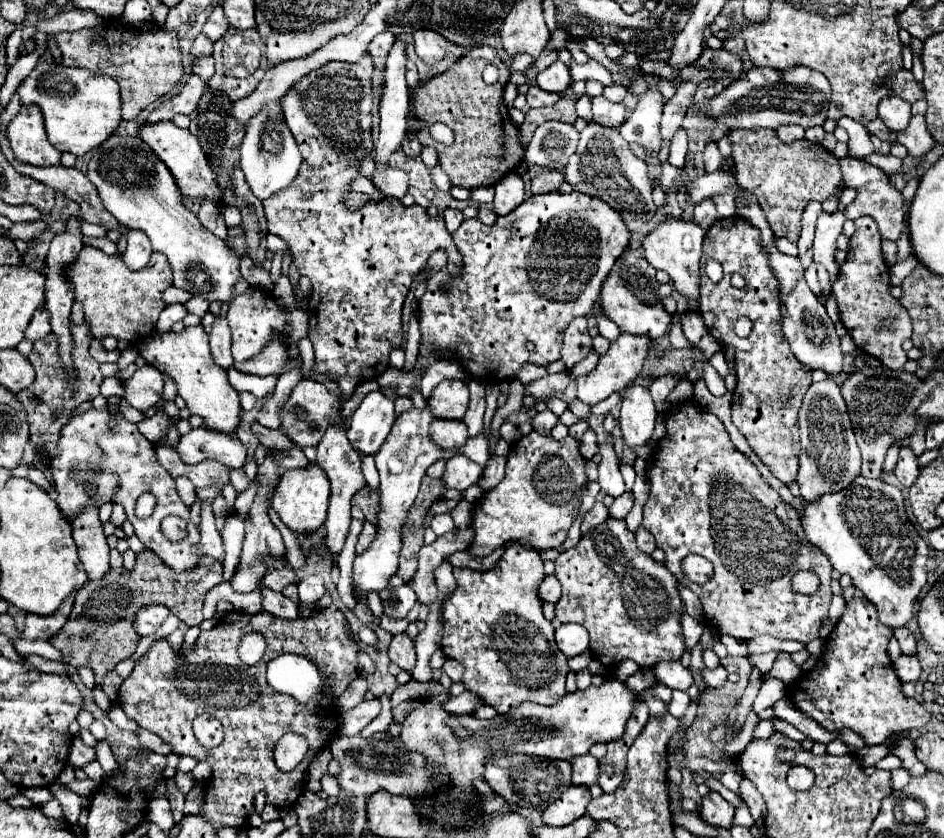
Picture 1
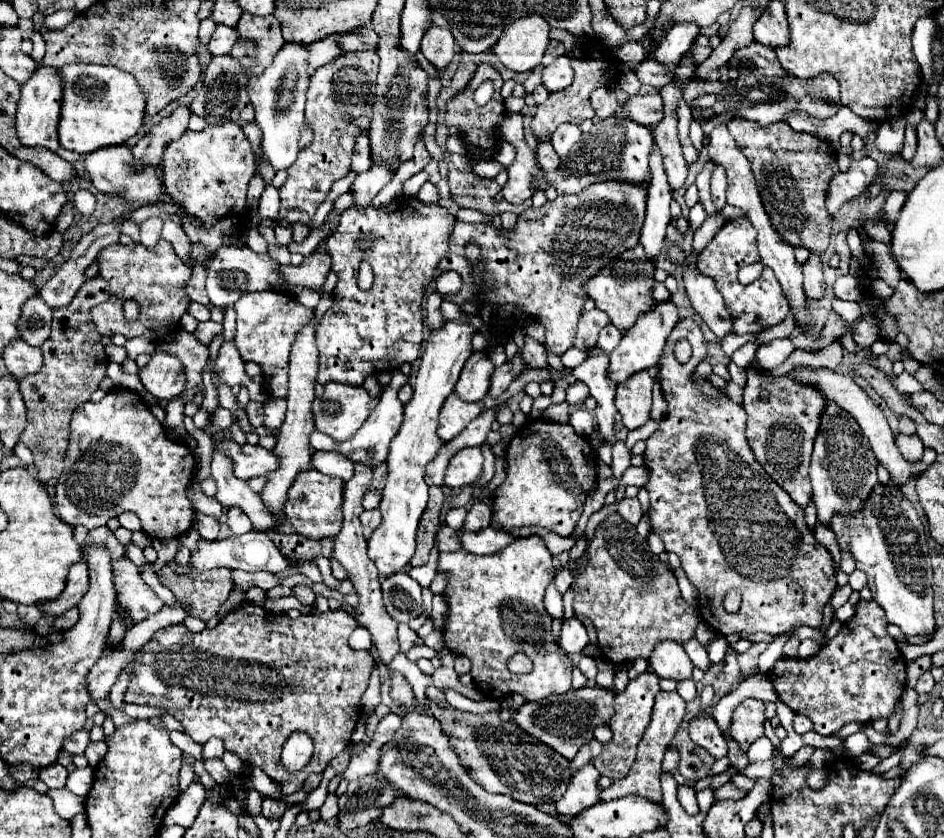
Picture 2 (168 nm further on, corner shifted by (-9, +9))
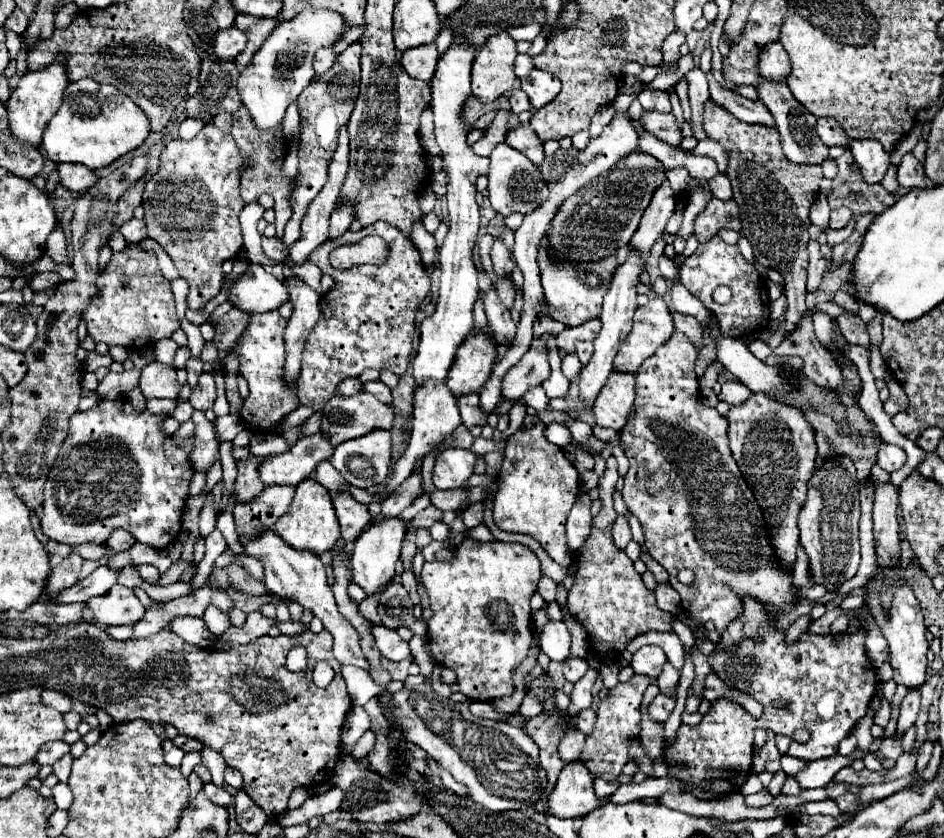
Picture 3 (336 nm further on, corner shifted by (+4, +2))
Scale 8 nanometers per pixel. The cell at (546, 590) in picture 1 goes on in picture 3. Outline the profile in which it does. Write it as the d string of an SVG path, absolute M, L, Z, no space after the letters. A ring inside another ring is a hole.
M543 576L543 578L539 580L537 592L543 596L545 602L553 602L553 600L555 600L555 594L557 594L557 584L555 584L555 580Z

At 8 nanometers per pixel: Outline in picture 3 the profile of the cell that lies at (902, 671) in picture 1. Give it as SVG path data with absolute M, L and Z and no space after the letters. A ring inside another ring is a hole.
M911 688L907 692L907 696L901 702L901 710L899 710L899 722L897 722L897 732L903 734L907 728L911 728L917 720L919 714L919 700L921 700L921 692L917 688Z

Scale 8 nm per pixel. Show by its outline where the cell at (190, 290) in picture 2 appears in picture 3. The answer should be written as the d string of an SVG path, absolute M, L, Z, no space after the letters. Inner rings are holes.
M205 124L193 140L179 140L179 138L171 140L163 148L157 178L151 178L145 184L143 208L145 208L145 224L149 230L149 238L157 240L163 246L163 250L175 262L179 276L189 282L191 290L187 304L191 310L201 310L205 302L209 302L219 294L223 282L221 262L227 258L235 258L243 246L243 236L239 226L239 212L245 206L239 194L239 178L243 164L245 160L239 156L233 136L221 132L215 124Z

